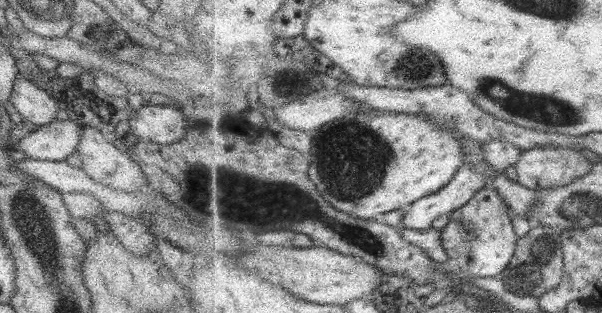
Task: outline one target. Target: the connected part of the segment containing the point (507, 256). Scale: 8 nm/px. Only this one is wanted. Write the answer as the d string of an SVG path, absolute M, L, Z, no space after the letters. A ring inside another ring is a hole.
M489 185L477 192L466 206L448 216L441 233L451 266L471 279L502 276L502 272L515 257L517 242L520 239L512 226L510 210L508 204L502 200L501 194Z

